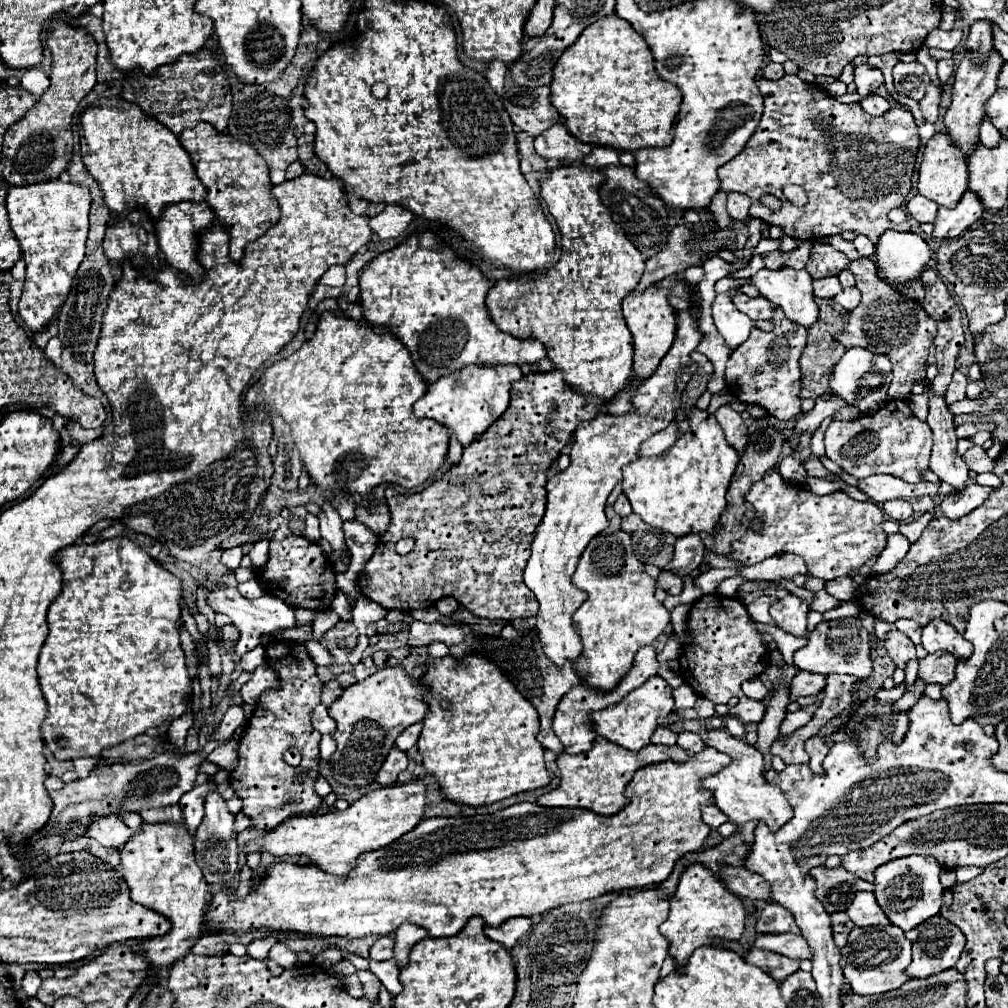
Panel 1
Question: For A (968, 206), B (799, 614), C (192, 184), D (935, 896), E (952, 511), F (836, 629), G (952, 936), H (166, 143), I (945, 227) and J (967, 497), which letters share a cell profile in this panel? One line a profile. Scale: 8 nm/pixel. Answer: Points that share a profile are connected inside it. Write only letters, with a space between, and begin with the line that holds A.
A I
B
C H
D
E J
F
G

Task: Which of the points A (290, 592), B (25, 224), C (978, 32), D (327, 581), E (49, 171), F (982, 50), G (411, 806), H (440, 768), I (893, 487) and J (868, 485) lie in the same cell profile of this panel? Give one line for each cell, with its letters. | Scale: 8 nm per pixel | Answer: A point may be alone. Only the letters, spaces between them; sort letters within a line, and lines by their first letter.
A D
B
C F
E
G
H
I J

